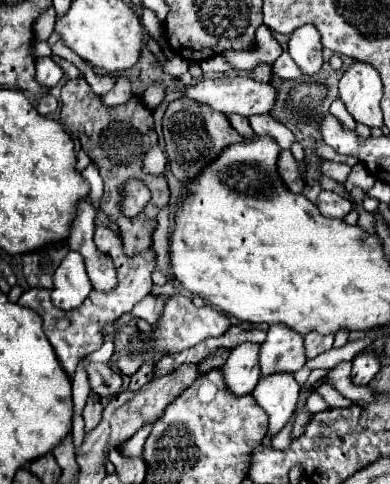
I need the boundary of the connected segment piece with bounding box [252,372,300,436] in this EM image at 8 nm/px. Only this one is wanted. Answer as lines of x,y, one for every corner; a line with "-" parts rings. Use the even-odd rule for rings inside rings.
276,372
276,376
262,376
254,388
256,402
270,416
270,434
274,436
292,416
298,400
300,384
294,380
294,374

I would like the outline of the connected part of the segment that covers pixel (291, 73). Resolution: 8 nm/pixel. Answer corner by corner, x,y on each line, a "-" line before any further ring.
284,52
272,66
274,66
274,74
280,76
282,80
300,80
304,76
304,72
296,68
296,62
290,58
288,52

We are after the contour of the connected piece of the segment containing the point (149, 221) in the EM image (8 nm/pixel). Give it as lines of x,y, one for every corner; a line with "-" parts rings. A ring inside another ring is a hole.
84,76
76,80
68,80
62,86
60,100
64,104
60,110
60,122
70,132
70,136
80,142
82,150
90,156
92,164
100,170
100,176
104,180
104,196
102,196
100,208
118,226
122,242
124,242
124,252
128,256
134,256
134,254
140,254
142,250
148,250
152,244
152,232
156,228
156,216
164,206
170,204
170,188
168,188
166,178
152,176
142,168
144,154
158,144
152,112
146,108
146,104
138,96
132,96
128,104
124,106
104,106
100,98
92,92
-
130,176
140,178
152,192
152,198
146,208
146,218
124,218
120,210
116,208
120,202
118,186

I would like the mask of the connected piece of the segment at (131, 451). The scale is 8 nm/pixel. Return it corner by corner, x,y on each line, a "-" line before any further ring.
144,424
144,428
140,428
140,432
136,432
136,436
132,436
132,440
128,440
128,444
124,446
126,456
140,456
150,432
152,432
152,424

